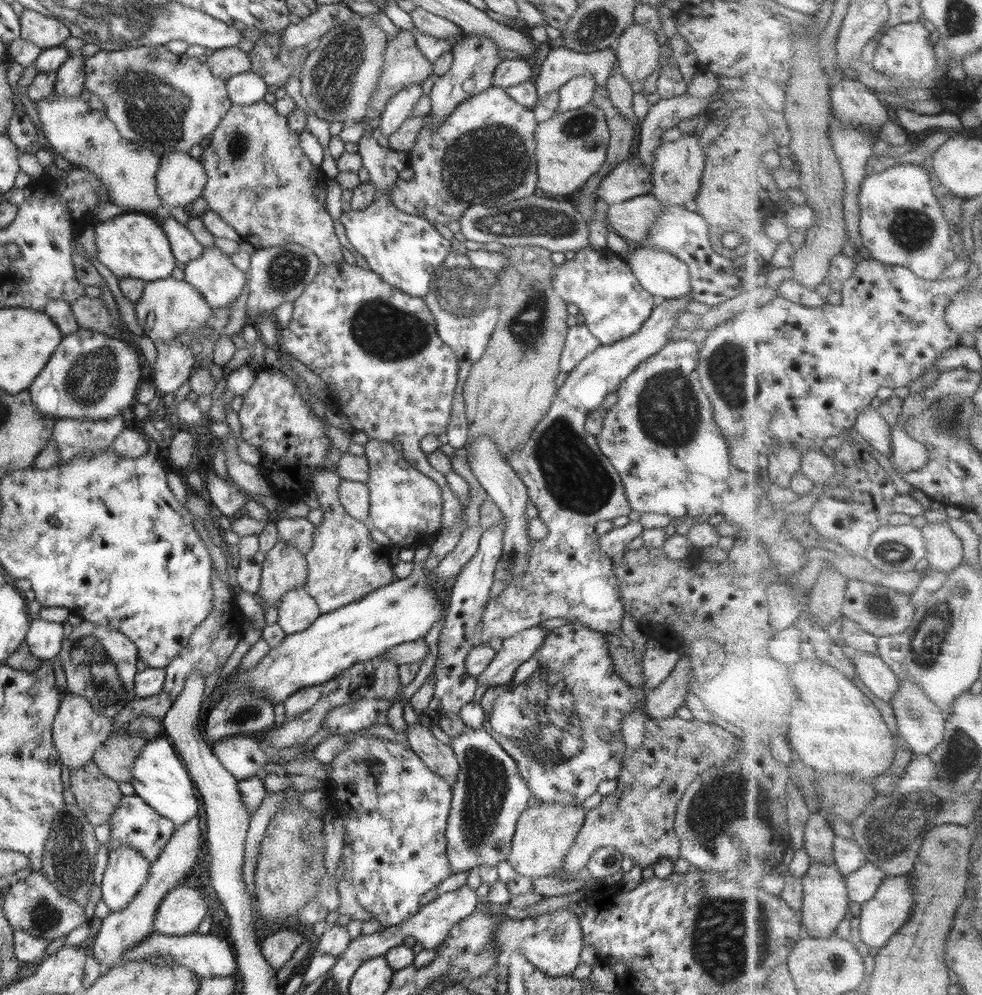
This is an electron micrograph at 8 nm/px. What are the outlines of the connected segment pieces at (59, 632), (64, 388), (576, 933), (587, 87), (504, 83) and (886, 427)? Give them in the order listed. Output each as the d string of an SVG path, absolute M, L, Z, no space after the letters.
M36 618L30 623L25 640L35 658L42 662L53 661L58 657L64 640L63 623Z
M80 327L75 333L63 336L28 392L38 412L55 420L110 420L136 405L142 360L140 351L122 338Z
M560 908L554 912L540 914L524 919L513 919L506 917L500 922L500 926L494 932L496 941L496 959L503 965L516 951L522 951L524 957L552 978L560 976L572 977L572 972L580 964L582 949L582 927L578 922L578 916L570 908Z
M581 75L572 78L566 82L559 90L559 98L556 115L562 115L564 112L582 108L595 96L596 84L591 77Z
M504 59L493 75L492 87L506 89L522 82L535 80L536 65L523 59Z
M868 407L858 419L856 429L880 453L892 459L894 456L894 427L886 420L879 408Z

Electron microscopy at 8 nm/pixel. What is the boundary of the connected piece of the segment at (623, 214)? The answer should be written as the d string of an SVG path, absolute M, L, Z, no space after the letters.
M653 195L636 196L609 204L606 210L607 228L631 245L637 245L648 237L648 231L660 213L662 204Z

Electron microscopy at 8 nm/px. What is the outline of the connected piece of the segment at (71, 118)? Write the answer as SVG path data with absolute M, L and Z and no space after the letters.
M52 93L38 103L42 130L55 154L82 166L105 187L112 203L125 212L151 213L164 205L157 193L156 174L160 155L126 140L105 112L92 110L81 96L64 96Z

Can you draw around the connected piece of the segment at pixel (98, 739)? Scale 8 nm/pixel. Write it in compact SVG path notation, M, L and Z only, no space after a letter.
M65 692L52 726L52 740L61 763L69 769L82 767L93 760L94 753L112 734L113 720L100 714L84 697Z

